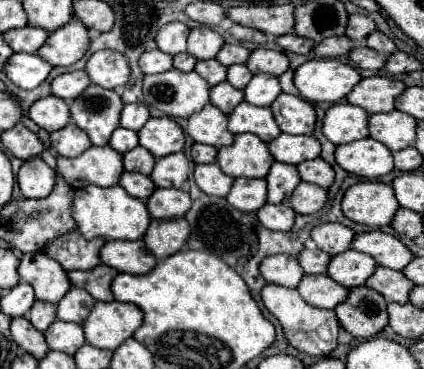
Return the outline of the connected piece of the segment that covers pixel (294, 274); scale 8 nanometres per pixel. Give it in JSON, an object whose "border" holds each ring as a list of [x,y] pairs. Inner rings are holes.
{"border":[[[270,255],[262,261],[260,271],[268,283],[284,287],[298,287],[304,277],[304,269],[292,255]]]}

